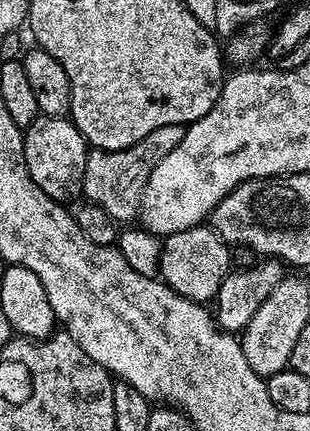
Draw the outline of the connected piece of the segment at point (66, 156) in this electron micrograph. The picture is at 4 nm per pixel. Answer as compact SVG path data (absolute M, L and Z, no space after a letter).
M40 114L30 127L24 128L23 134L27 173L31 181L35 181L35 185L39 185L39 189L43 189L43 193L47 193L47 197L51 197L57 203L68 204L69 199L80 196L83 173L91 148L73 120Z

